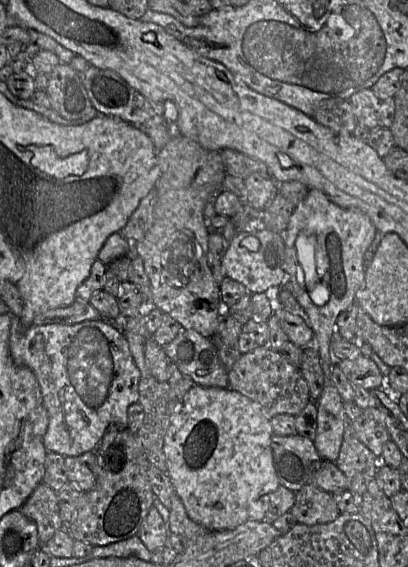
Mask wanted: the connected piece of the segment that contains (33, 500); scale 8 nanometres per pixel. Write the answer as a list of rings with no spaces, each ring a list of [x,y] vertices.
[[[44,483],[34,489],[18,510],[36,524],[40,549],[65,527],[60,516],[57,494]]]

